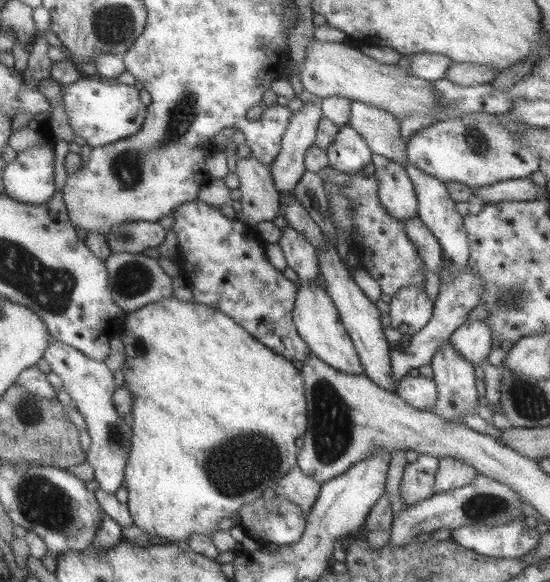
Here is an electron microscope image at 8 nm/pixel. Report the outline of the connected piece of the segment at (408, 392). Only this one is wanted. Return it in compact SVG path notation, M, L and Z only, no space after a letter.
M408 374L397 385L396 393L408 405L420 411L433 409L438 397L438 388L433 379L421 374L417 377Z

